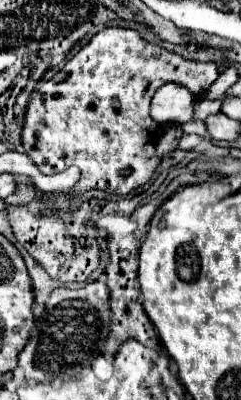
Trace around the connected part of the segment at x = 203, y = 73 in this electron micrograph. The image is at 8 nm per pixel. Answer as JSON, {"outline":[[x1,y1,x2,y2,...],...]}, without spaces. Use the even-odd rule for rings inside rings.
{"outline":[[102,29,62,67,62,71,58,71,40,87,40,91,32,95,22,129,22,147,44,175,60,173,70,165,76,165,80,169,80,181,62,195,80,197,88,189,128,195,148,183,162,161,162,157,156,155,156,145,164,135,164,127,158,127,148,111,154,91,162,87,162,83,182,83,184,87,190,87,190,91,194,91,198,99,202,99,216,77,218,71,214,63,188,61,176,53,154,47,140,39,138,31,134,29]]}

